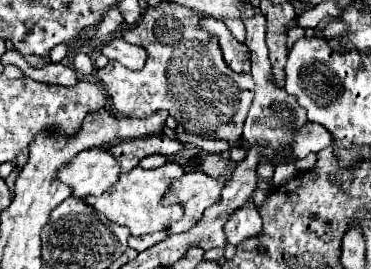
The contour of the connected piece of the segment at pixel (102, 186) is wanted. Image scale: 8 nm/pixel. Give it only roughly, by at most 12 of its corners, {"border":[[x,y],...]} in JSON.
{"border":[[88,149],[58,171],[74,197],[100,197],[120,177],[108,149]]}

